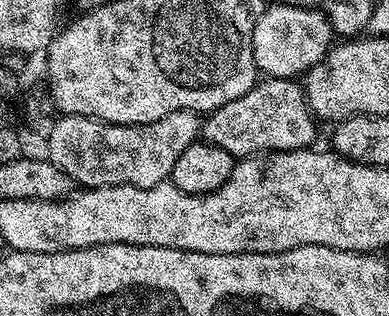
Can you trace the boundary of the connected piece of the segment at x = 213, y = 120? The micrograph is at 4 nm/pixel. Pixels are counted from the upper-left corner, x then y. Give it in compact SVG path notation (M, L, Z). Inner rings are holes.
M268 79L256 82L237 101L229 101L221 105L216 111L210 112L202 120L201 135L206 142L225 149L230 155L246 157L248 155L262 155L268 151L301 151L312 146L315 139L315 126L317 120L312 115L307 96L304 95L302 86L295 79Z

